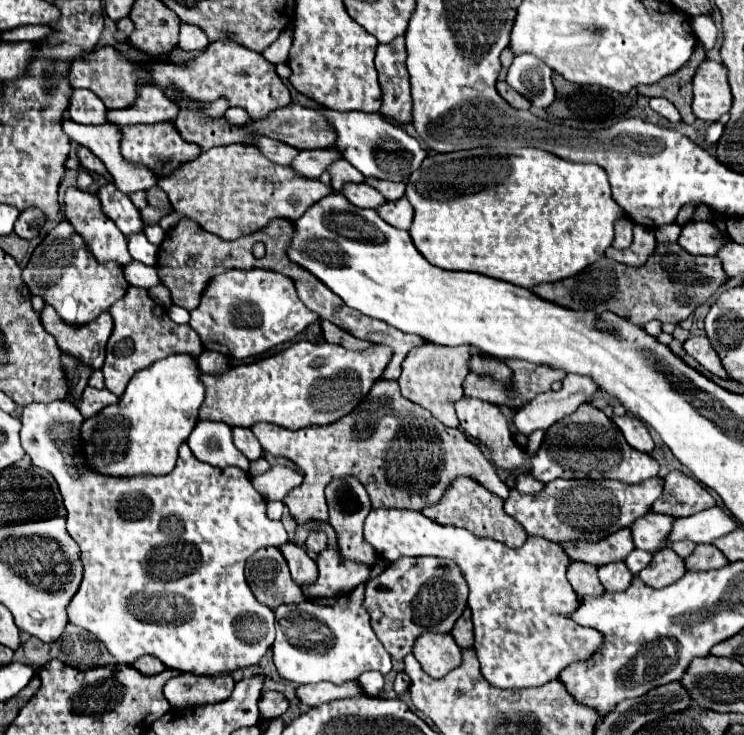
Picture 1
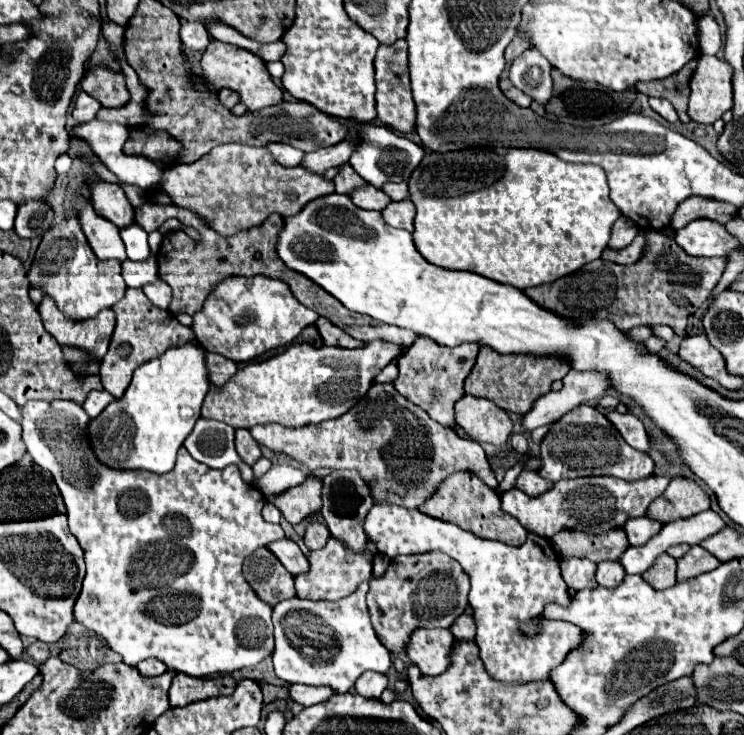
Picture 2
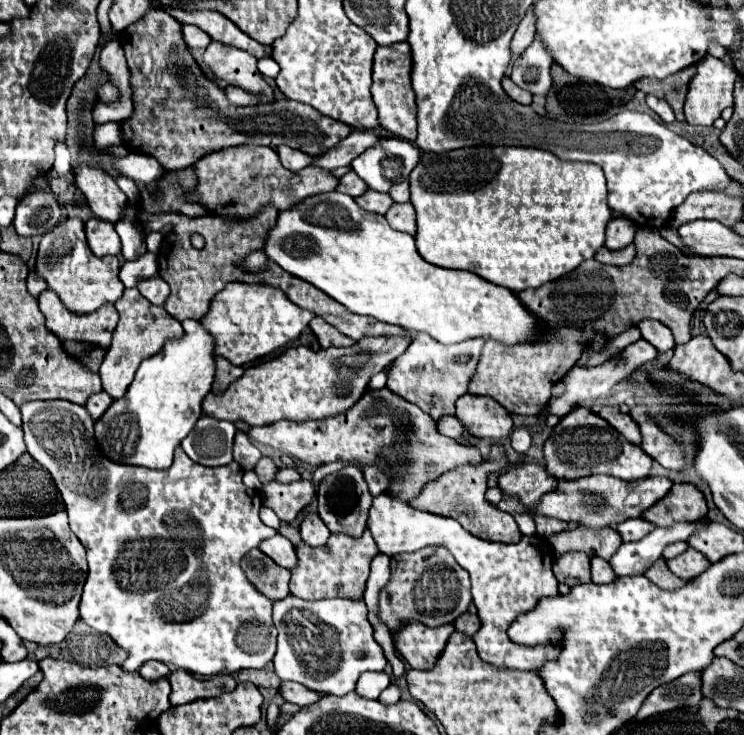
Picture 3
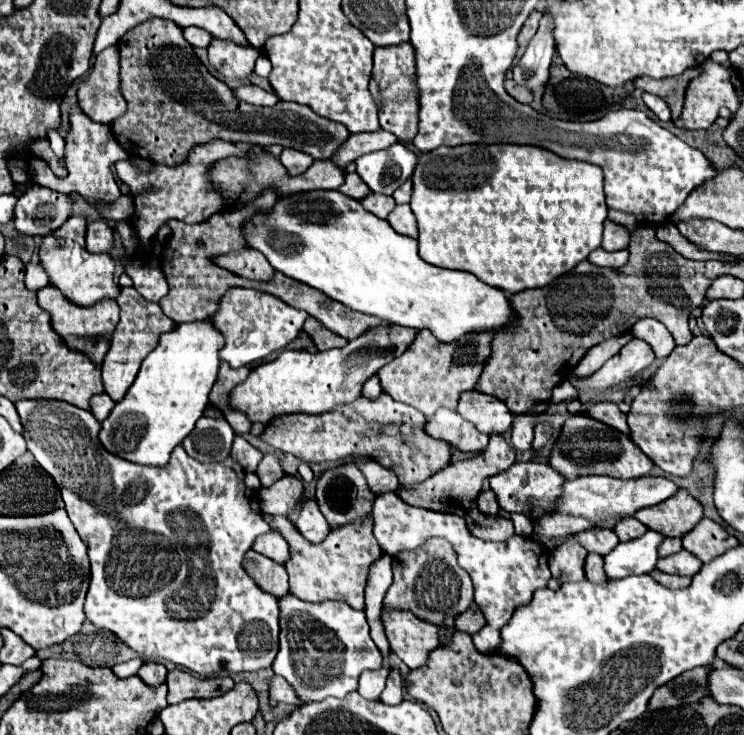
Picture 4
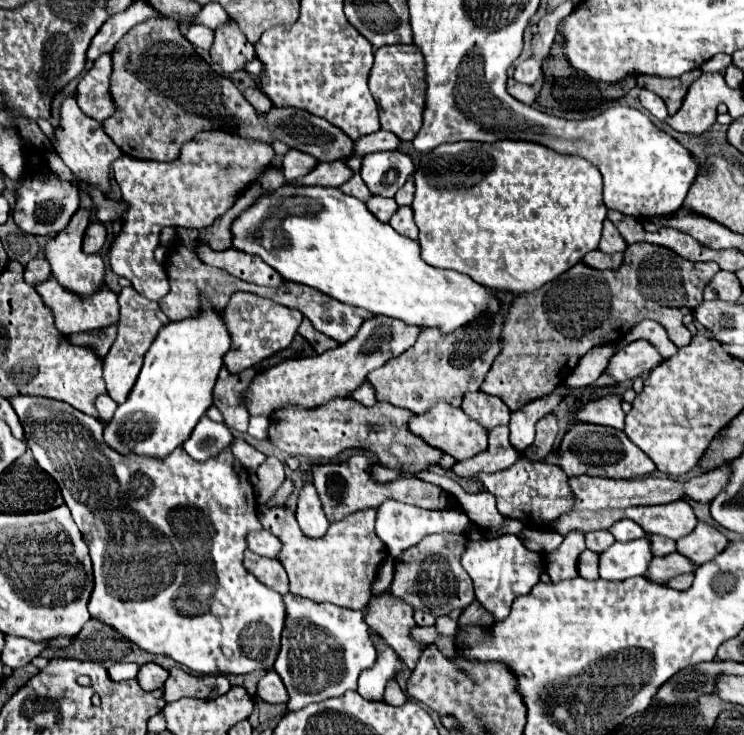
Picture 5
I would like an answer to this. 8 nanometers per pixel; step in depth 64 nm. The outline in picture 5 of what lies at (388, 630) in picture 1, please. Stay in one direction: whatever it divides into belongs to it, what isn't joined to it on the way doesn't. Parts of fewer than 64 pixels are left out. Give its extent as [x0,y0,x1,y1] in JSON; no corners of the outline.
[390,532,474,616]

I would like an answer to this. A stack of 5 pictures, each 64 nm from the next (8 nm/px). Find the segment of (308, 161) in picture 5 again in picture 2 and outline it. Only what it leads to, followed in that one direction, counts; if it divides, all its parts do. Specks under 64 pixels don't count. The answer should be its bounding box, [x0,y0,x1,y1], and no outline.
[268,144,304,168]

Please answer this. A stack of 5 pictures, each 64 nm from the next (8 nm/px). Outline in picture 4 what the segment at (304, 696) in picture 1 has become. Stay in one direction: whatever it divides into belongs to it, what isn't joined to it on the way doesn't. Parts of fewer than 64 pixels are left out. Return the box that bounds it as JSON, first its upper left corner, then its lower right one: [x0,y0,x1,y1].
[268,676,298,704]

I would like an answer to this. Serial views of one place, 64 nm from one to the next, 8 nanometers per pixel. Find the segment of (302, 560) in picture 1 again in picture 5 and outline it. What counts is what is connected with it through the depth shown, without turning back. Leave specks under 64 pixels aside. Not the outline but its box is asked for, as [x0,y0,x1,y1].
[246,530,280,558]

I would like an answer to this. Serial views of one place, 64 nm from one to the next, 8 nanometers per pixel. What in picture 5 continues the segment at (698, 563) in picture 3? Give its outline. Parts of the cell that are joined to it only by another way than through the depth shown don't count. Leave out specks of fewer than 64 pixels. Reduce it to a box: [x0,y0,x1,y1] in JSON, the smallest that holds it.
[644,552,694,584]

